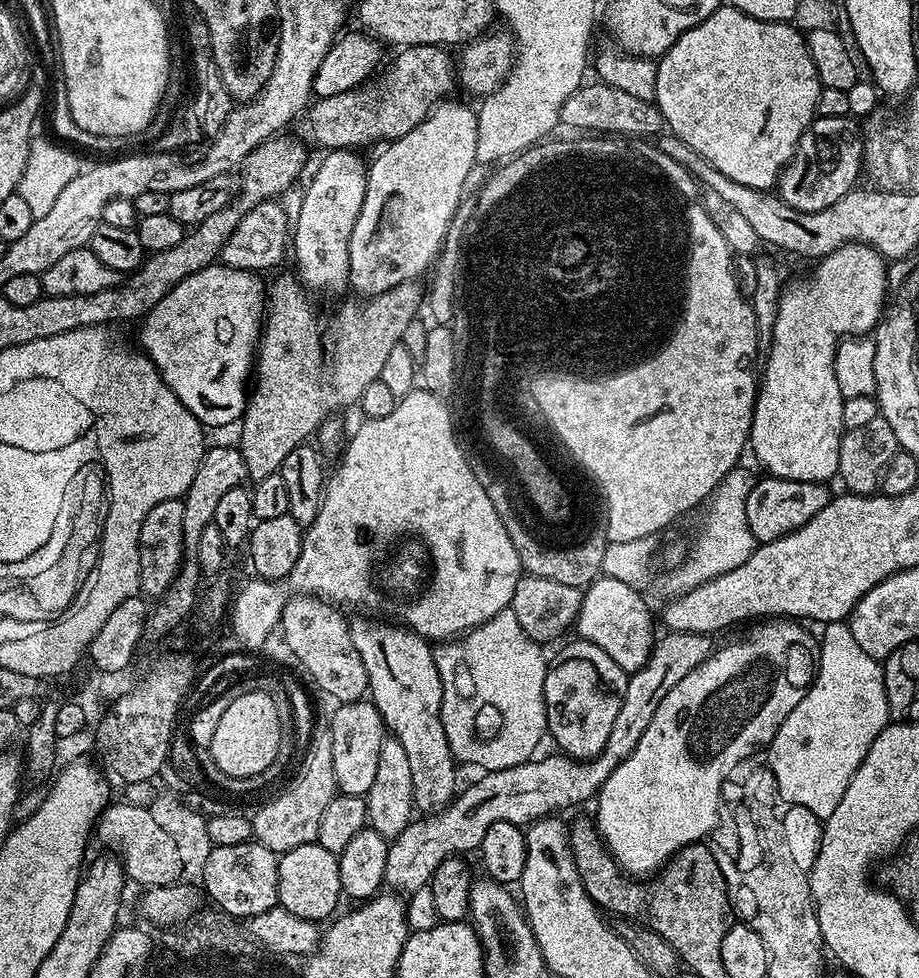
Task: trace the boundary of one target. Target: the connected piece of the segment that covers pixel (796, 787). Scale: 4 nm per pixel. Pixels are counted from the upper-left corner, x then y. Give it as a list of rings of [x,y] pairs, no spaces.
[[[847,623],[823,625],[822,632],[816,679],[802,702],[790,710],[770,745],[770,767],[779,799],[813,812],[820,822],[834,814],[850,778],[862,766],[866,750],[890,723],[883,663],[854,642]]]

